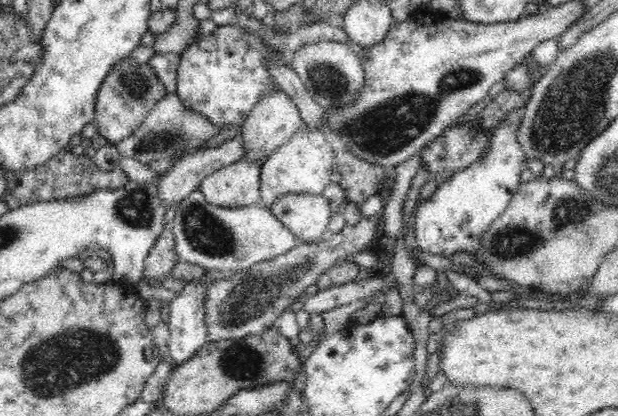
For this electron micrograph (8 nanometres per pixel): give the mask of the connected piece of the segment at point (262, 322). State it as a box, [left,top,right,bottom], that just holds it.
[205,214,380,342]

